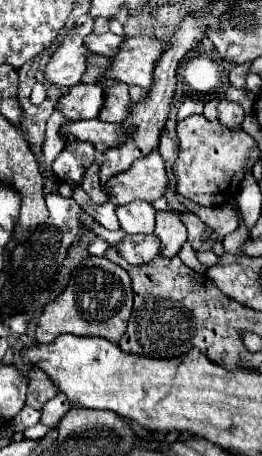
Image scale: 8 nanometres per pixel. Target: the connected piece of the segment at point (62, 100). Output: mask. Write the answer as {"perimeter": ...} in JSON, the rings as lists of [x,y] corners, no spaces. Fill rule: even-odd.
{"perimeter":[[[79,83],[77,87],[71,87],[59,97],[55,109],[59,109],[69,121],[95,119],[101,111],[101,103],[103,103],[103,91],[99,85]]]}

